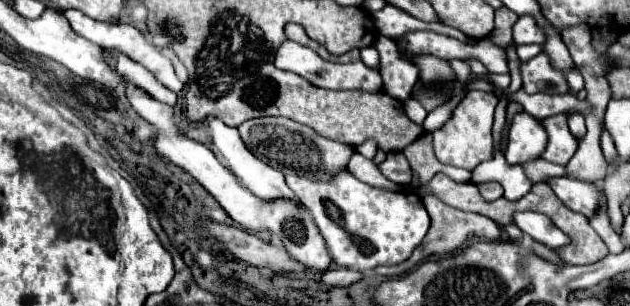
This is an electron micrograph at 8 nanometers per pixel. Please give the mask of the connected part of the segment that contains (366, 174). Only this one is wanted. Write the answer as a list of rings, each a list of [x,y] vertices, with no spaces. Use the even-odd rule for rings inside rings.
[[[358,152],[352,154],[352,158],[350,158],[346,170],[348,170],[354,178],[358,178],[360,182],[366,182],[366,184],[370,184],[370,186],[374,186],[374,188],[390,190],[390,192],[402,192],[402,190],[404,190],[402,186],[398,186],[398,184],[390,182],[386,176],[382,176],[380,170],[378,170],[378,166],[376,166],[372,160],[368,160],[368,158],[364,158],[362,154],[358,154]]]

